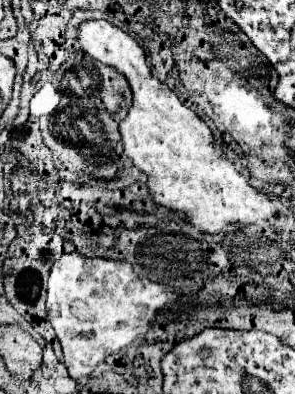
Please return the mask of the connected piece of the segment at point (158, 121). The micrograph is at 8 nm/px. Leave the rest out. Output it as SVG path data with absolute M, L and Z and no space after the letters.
M86 21L80 25L78 41L82 45L82 51L86 51L94 59L122 71L132 87L134 103L132 103L128 115L120 121L124 155L128 159L132 159L132 163L142 171L142 175L146 177L144 187L158 205L180 213L186 223L190 223L192 227L196 227L198 231L206 233L206 235L220 233L220 231L224 231L226 225L255 224L260 220L272 221L278 217L278 211L276 211L274 203L270 201L270 197L260 193L258 189L254 189L246 181L246 177L242 177L238 173L236 165L228 159L226 151L220 145L216 145L212 129L190 107L186 107L168 85L160 83L158 79L154 79L150 75L146 55L144 55L142 47L134 41L132 35L128 35L126 31L122 31L116 25L110 25L108 21Z

